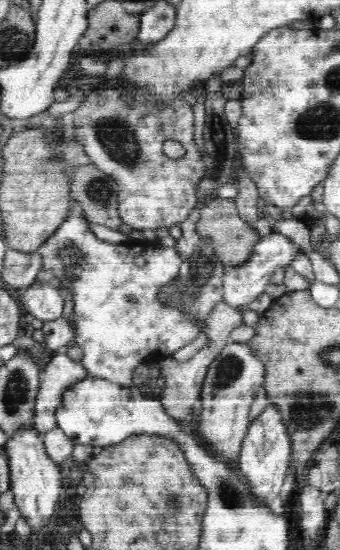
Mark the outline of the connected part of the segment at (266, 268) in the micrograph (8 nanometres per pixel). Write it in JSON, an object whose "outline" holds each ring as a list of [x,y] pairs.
{"outline":[[[272,232],[261,237],[254,247],[251,259],[239,267],[226,267],[223,274],[223,296],[222,303],[230,308],[246,308],[256,301],[264,293],[264,288],[268,284],[269,275],[276,268],[288,267],[296,257],[306,255],[301,246],[294,244],[282,233]]]}

